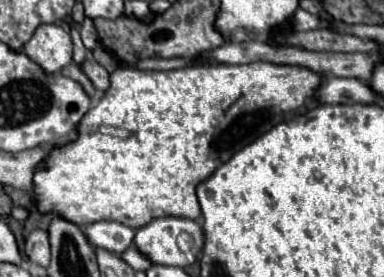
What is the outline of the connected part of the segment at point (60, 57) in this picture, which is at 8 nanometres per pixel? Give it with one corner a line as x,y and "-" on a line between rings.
40,24
24,44
24,52
46,72
60,72
72,62
70,34
58,24

